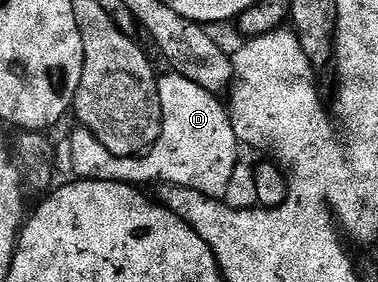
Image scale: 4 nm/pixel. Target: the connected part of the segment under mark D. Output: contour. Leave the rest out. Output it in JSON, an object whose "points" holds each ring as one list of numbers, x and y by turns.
{"points":[[167,73,159,79,159,96,163,110,161,137,151,150,138,157,117,157,101,145,86,129,78,129,71,135,71,167,79,179,96,179,144,185,167,184,195,189,198,193,222,200,229,177,241,161,241,144,231,124,231,116,218,94,201,89,184,75]]}

